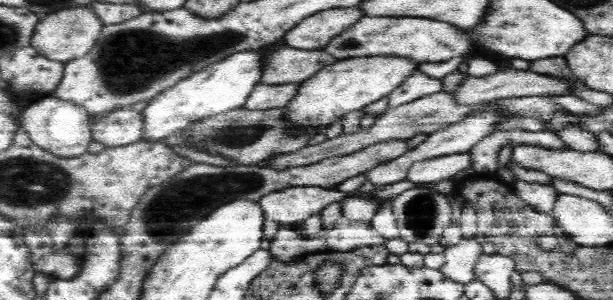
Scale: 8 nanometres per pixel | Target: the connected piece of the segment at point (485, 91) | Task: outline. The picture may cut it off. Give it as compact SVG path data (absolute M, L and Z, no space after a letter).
M510 68L507 71L498 71L489 77L468 76L461 87L452 95L458 104L474 105L474 103L486 103L495 99L571 95L572 89L573 83L567 79L556 79L556 77L546 77L546 75L529 70L520 71Z

